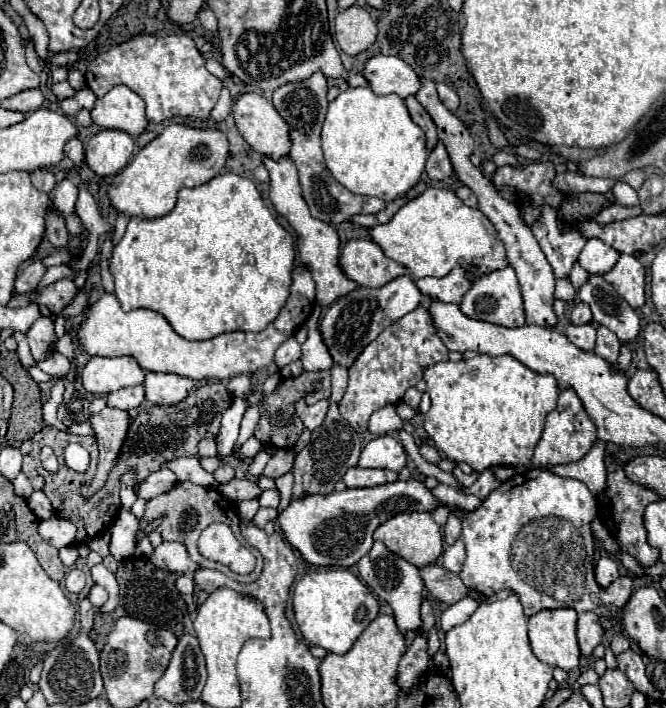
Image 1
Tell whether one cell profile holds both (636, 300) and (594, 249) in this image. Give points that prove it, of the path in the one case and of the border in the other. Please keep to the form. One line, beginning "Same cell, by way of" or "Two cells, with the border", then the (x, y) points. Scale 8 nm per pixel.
Two cells, with the border (603, 275), (615, 266), (620, 255)

